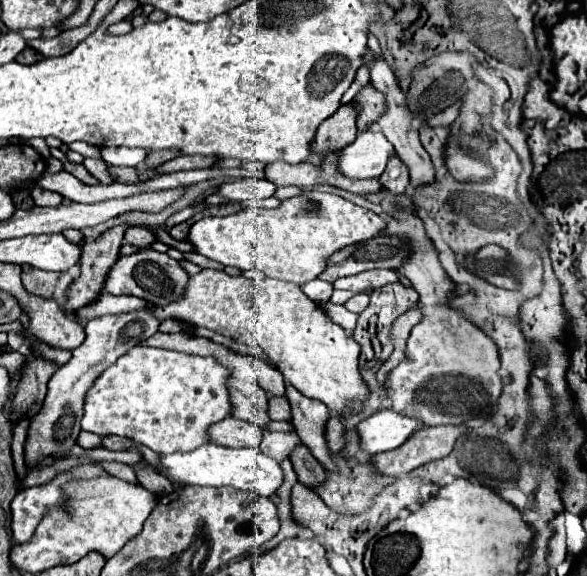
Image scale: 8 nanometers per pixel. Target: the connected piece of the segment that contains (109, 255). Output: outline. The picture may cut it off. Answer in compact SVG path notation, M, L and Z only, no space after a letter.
M114 227L102 233L96 241L84 243L84 253L80 259L80 275L72 281L66 293L66 301L60 305L64 313L72 315L100 297L106 275L118 259L118 249L122 245L124 231L126 227Z

